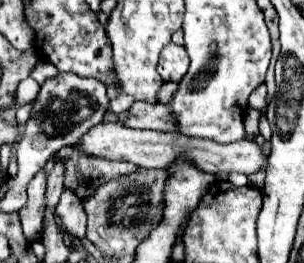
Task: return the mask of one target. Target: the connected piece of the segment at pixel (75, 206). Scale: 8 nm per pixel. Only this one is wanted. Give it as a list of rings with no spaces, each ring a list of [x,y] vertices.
[[[65,190],[61,194],[59,203],[55,208],[55,214],[59,216],[61,224],[65,226],[65,230],[69,234],[73,234],[75,238],[83,238],[85,236],[85,226],[87,226],[87,214],[83,210],[81,198],[75,196],[75,192]]]

